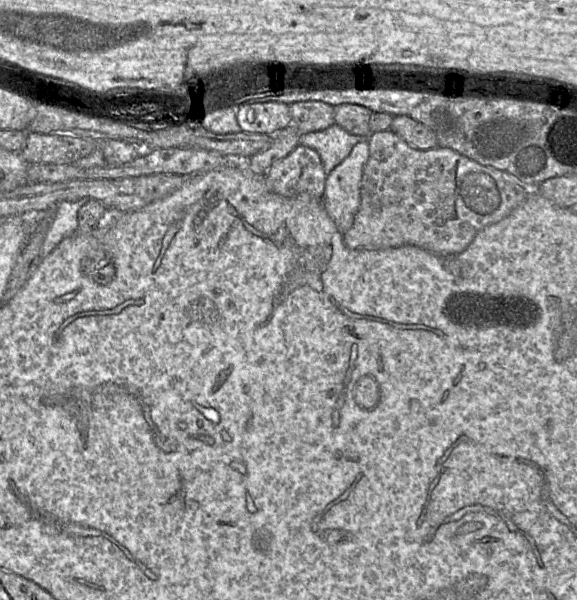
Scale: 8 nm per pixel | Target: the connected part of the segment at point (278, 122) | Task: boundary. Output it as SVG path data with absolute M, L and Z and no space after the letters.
M276 101L244 103L238 106L236 118L245 133L271 134L292 123L289 105Z

